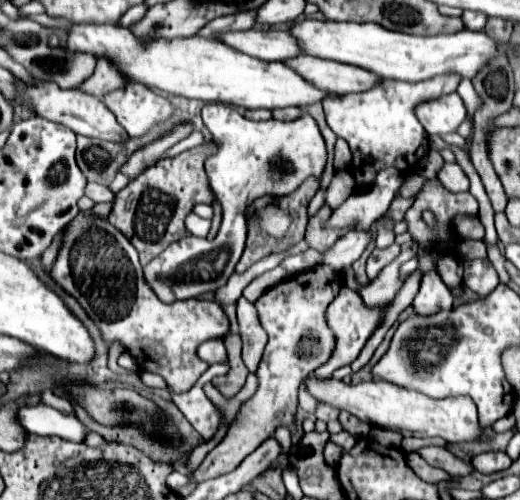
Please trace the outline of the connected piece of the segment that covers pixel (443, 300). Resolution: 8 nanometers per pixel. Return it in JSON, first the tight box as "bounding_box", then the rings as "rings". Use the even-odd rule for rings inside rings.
{"bounding_box":[412,271,454,317],"rings":[[[430,271],[422,277],[420,291],[412,301],[412,313],[430,317],[438,311],[450,311],[454,307],[454,299],[448,291],[448,287],[442,283],[440,275],[436,271]]]}

